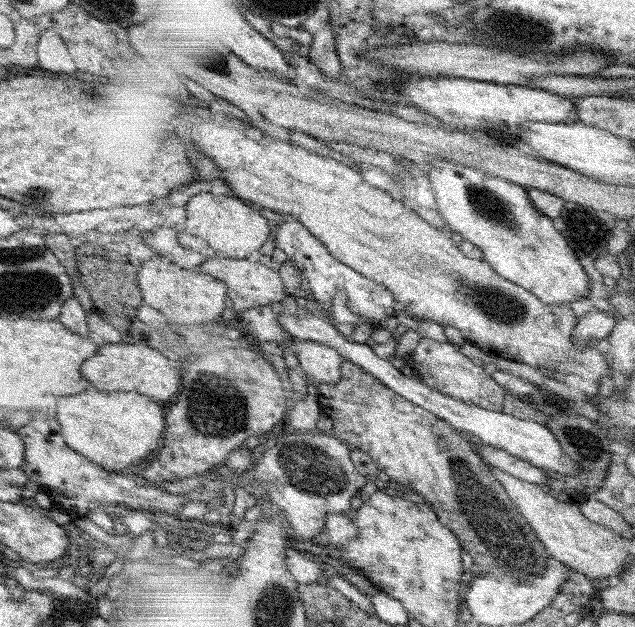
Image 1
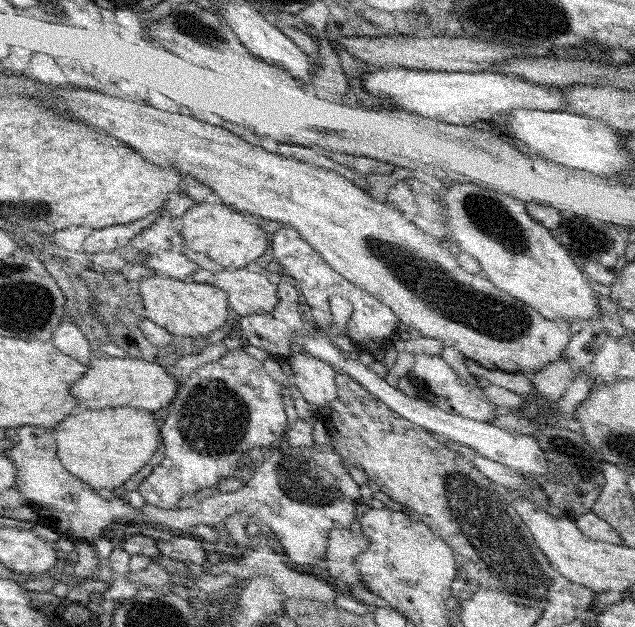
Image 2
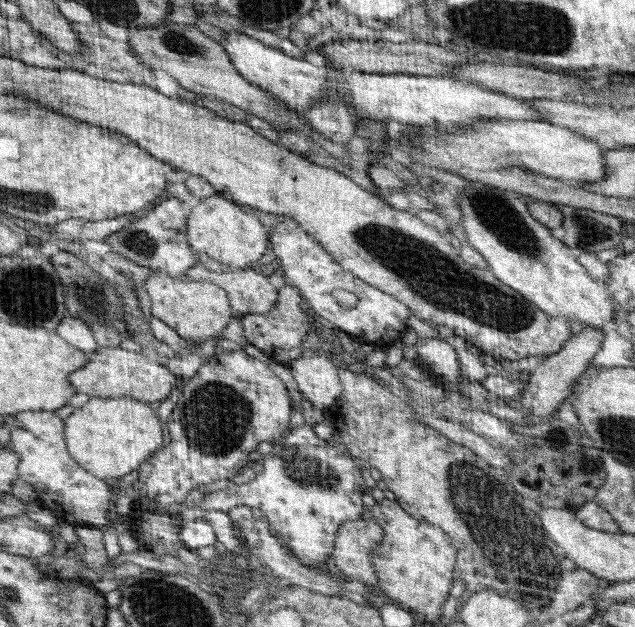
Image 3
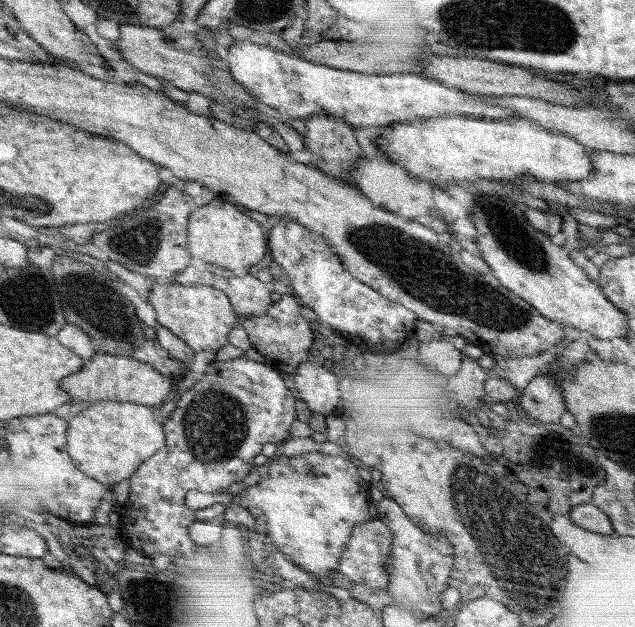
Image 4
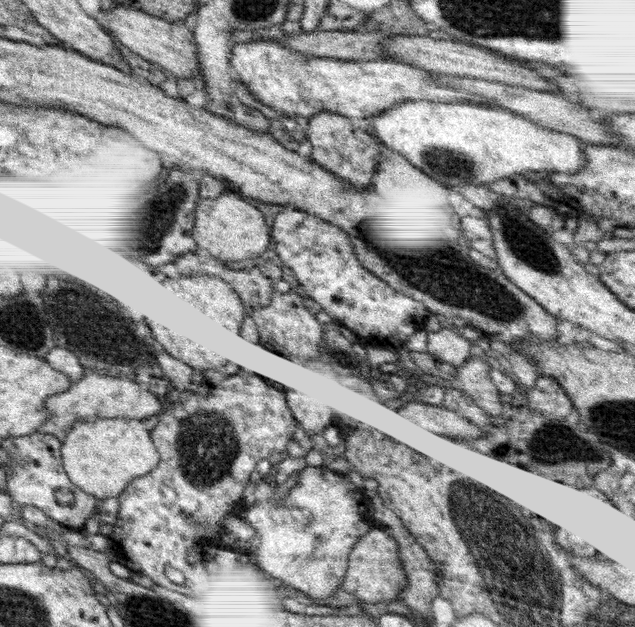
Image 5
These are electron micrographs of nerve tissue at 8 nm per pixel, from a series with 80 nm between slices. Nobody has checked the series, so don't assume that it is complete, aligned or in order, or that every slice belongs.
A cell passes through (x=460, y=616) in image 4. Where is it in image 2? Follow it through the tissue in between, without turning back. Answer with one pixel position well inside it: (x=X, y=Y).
(x=489, y=617)

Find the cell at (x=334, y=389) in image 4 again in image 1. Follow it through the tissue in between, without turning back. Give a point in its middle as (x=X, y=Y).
(x=322, y=364)

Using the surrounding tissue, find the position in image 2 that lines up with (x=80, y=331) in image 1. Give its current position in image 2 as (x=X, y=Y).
(x=75, y=346)

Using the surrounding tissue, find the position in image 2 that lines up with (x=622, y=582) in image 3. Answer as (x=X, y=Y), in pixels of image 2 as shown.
(x=618, y=594)

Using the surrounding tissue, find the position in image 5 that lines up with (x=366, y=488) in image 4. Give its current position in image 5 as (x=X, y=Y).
(x=362, y=496)

